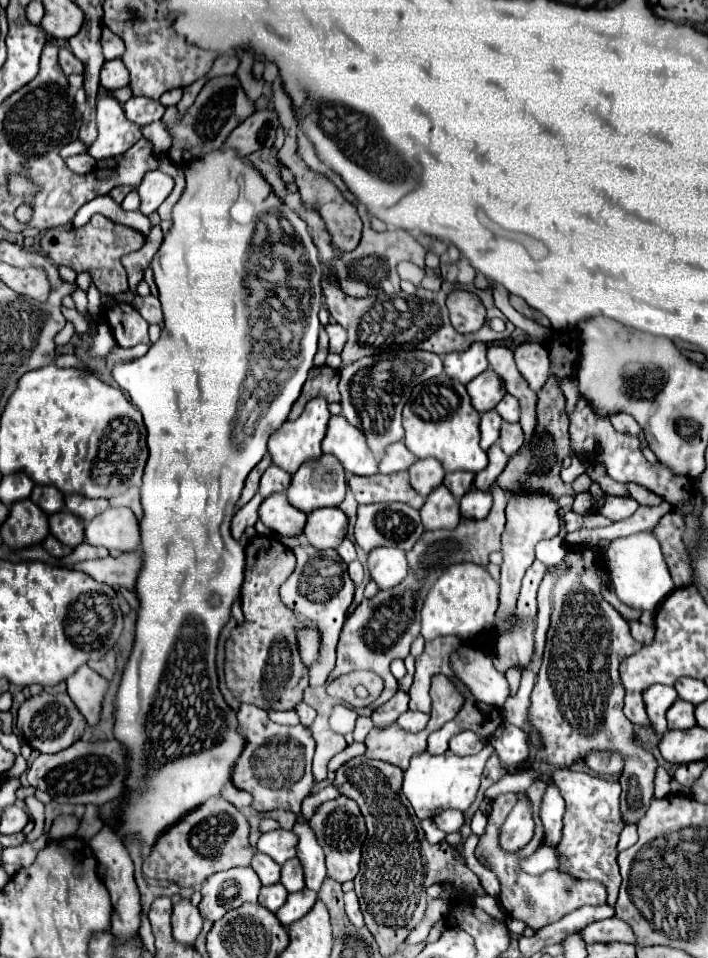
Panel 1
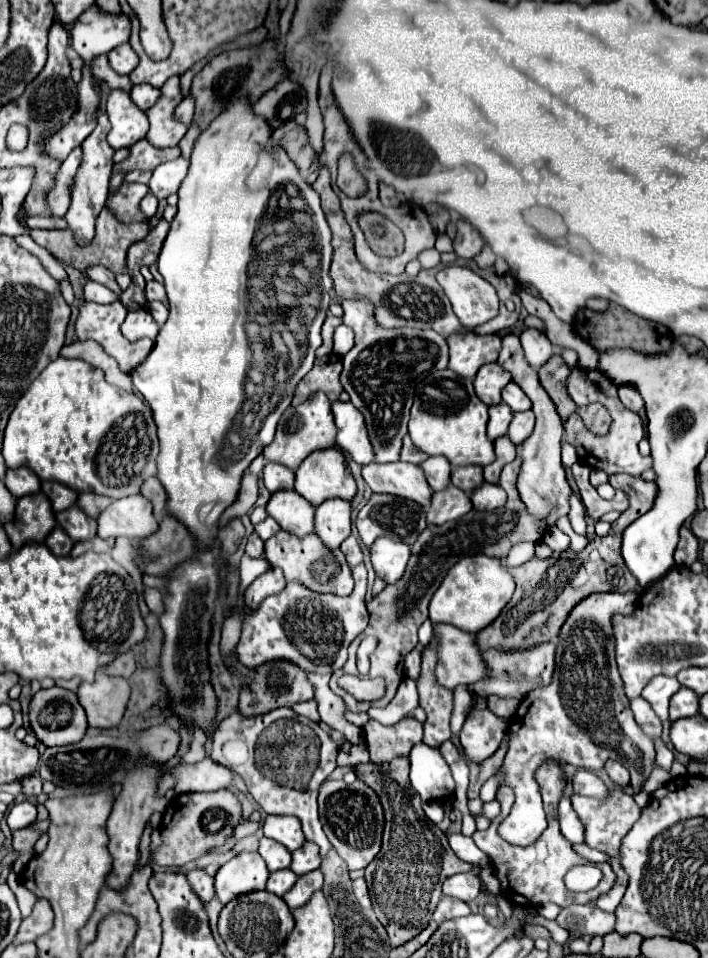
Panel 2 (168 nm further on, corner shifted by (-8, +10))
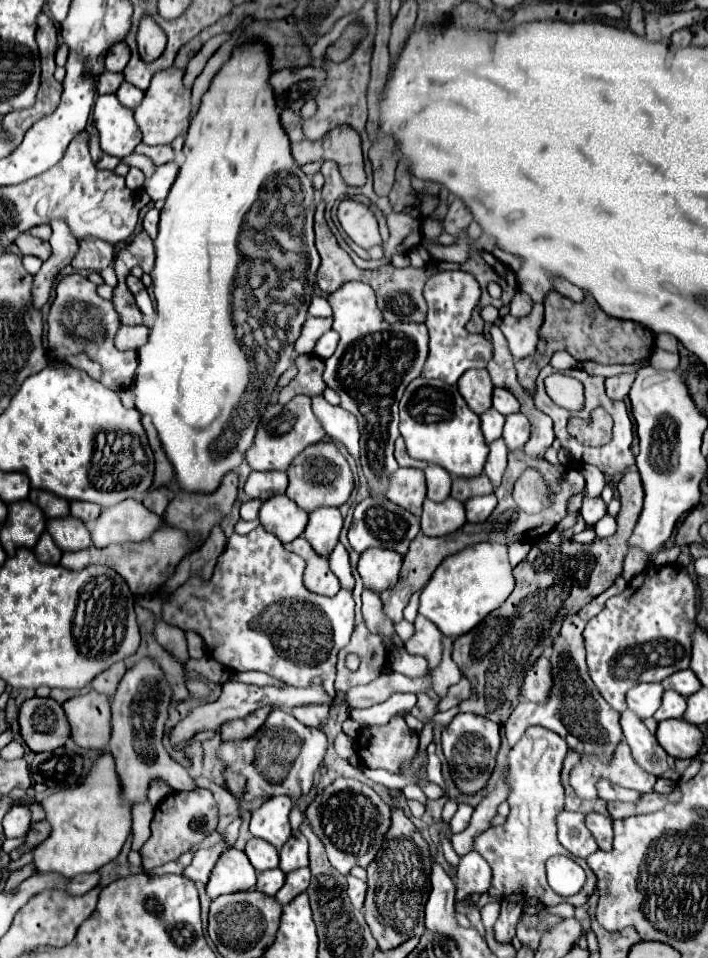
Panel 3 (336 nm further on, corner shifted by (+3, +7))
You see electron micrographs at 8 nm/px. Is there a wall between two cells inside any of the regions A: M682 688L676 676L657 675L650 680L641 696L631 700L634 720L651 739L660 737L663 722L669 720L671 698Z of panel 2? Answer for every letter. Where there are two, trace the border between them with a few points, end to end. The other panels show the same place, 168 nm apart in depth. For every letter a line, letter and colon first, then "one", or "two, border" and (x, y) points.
A: two, border (641, 695), (652, 709), (662, 722)

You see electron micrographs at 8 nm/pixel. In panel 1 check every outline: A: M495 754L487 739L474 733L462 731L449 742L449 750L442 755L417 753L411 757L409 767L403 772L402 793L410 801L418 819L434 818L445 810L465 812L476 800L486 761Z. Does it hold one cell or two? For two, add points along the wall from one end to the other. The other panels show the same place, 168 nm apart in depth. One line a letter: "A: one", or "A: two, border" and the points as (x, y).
A: two, border (487, 740), (481, 749), (474, 754), (458, 755), (448, 750)

